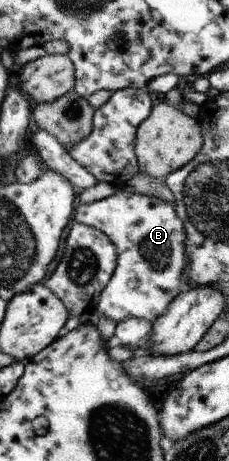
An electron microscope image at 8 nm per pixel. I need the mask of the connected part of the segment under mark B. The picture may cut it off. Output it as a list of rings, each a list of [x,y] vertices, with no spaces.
[[[122,188],[113,196],[79,205],[74,219],[105,233],[117,251],[117,268],[99,297],[93,323],[98,323],[99,315],[117,323],[127,318],[154,323],[177,295],[200,287],[185,283],[183,277],[183,269],[187,266],[187,235],[174,204]]]

